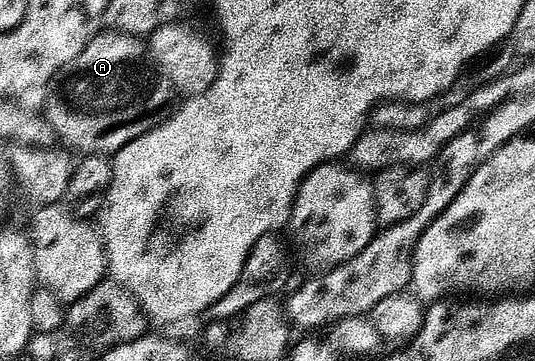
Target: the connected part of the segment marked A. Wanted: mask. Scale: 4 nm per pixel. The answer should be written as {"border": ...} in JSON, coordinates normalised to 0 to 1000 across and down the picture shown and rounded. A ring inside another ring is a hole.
{"border":[[[193,86],[187,102],[172,100],[159,141],[95,216],[84,321],[120,404],[157,413],[163,429],[213,429],[236,393],[314,335],[329,299],[323,230],[280,133],[239,91]]]}

